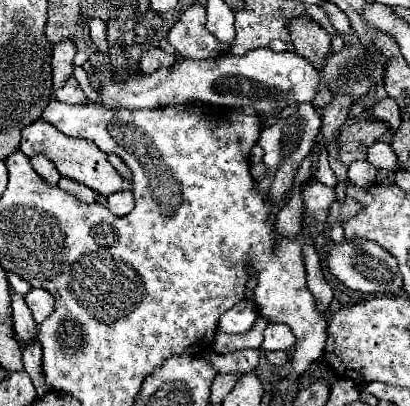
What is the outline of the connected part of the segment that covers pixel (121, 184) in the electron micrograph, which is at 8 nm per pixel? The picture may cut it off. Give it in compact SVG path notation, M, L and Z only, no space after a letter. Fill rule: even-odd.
M36 120L30 126L26 126L22 130L22 140L20 140L20 150L26 156L36 156L36 154L44 154L46 158L50 158L58 172L62 176L68 176L72 180L78 180L82 184L86 184L88 188L100 192L102 196L110 196L114 192L122 192L122 190L132 190L132 182L124 180L114 168L112 164L106 160L106 154L90 140L76 140L76 138L68 138L62 132L58 132L52 124L44 122L44 120Z

